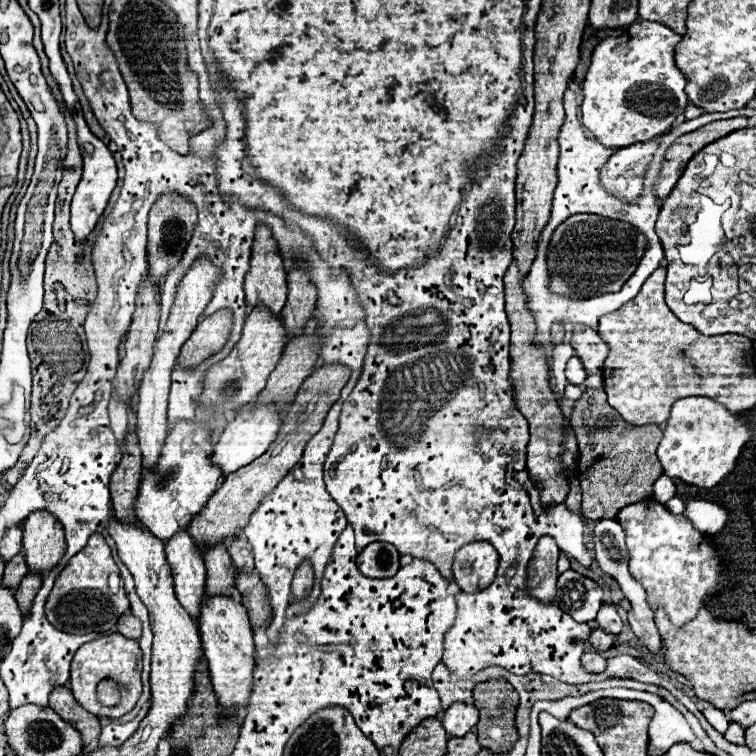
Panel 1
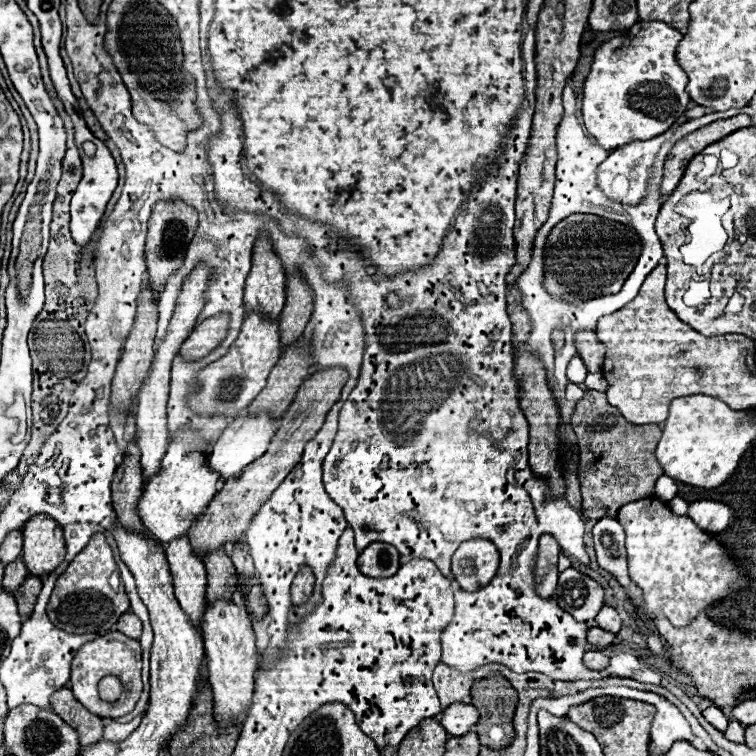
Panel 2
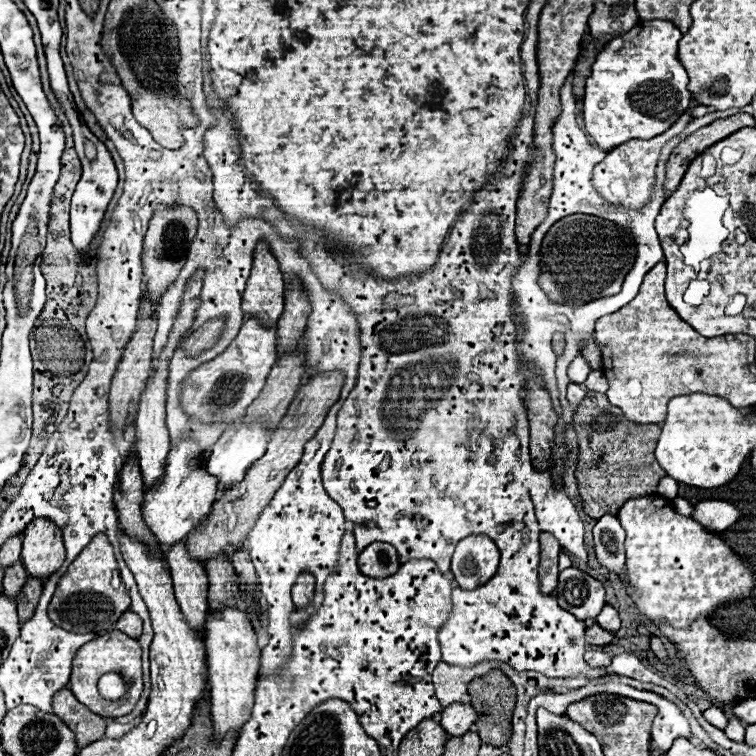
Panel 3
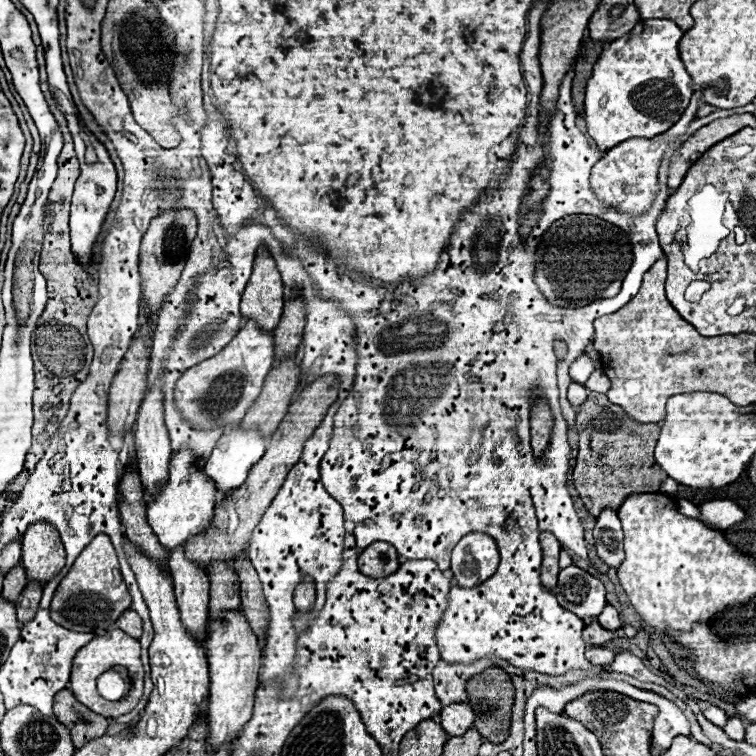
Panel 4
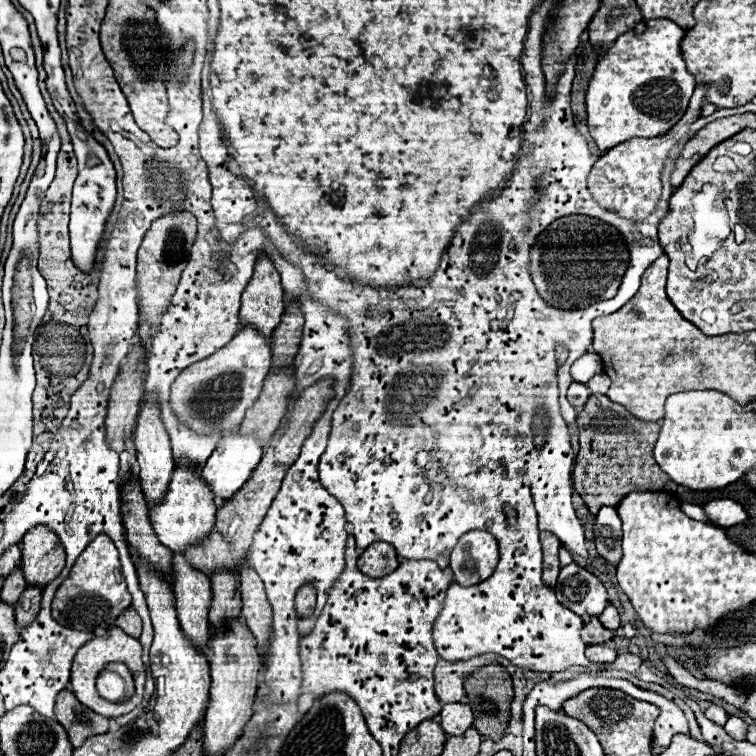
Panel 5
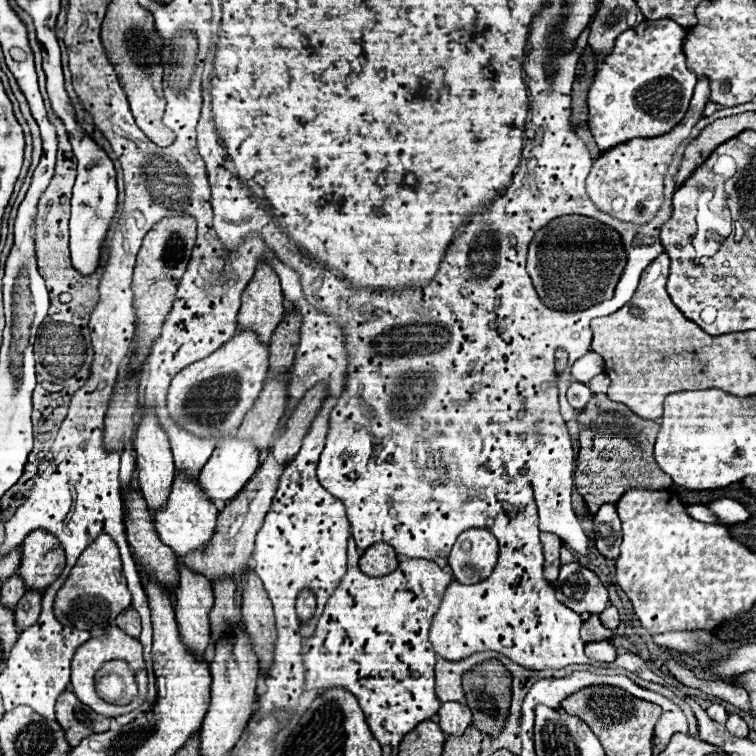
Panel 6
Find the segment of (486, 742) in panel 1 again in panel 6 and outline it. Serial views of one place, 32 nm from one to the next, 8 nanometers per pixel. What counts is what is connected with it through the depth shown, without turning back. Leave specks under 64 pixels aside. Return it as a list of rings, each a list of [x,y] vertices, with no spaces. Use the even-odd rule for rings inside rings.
[[[486,660],[472,666],[472,670],[462,676],[462,690],[466,694],[466,706],[472,710],[472,726],[490,736],[500,736],[504,720],[508,716],[510,696],[512,696],[512,676],[500,660]]]

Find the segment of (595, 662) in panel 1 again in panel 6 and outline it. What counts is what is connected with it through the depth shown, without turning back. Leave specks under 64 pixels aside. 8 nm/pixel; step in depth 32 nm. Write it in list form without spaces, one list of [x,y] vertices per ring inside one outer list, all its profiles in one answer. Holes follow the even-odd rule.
[[[608,640],[586,642],[586,656],[592,660],[598,660],[598,662],[614,662],[616,648]]]

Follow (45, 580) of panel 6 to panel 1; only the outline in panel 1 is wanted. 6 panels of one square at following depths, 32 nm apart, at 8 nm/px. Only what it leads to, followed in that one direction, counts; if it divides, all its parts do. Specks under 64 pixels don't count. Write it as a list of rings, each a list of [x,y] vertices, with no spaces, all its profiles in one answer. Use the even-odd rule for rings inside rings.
[[[36,512],[22,526],[24,530],[24,558],[32,572],[52,570],[66,552],[64,528],[52,514]]]

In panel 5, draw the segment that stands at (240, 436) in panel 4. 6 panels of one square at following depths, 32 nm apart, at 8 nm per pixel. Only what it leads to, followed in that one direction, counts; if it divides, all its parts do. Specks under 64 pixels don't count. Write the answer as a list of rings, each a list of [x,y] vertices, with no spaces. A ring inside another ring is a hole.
[[[226,434],[218,440],[216,450],[212,452],[212,456],[208,458],[208,462],[204,464],[204,468],[200,472],[204,484],[210,488],[218,506],[222,502],[230,500],[246,484],[252,470],[258,466],[260,458],[262,458],[262,446],[256,442],[256,438],[242,438],[238,434]]]

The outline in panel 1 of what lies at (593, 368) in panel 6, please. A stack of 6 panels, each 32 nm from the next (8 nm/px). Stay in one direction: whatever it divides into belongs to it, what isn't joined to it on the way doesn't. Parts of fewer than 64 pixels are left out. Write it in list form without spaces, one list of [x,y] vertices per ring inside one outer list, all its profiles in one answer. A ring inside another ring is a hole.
[[[574,356],[574,358],[568,360],[568,364],[566,364],[566,378],[568,378],[570,384],[578,384],[578,386],[586,380],[586,370],[584,370],[580,358]]]

